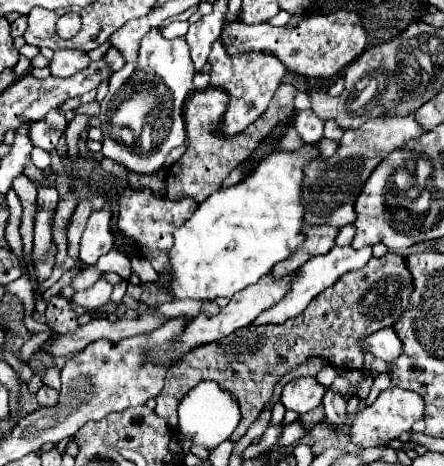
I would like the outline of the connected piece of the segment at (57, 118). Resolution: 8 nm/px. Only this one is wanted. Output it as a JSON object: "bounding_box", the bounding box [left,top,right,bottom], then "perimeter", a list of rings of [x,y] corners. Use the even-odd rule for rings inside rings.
{"bounding_box":[29,108,67,150],"perimeter":[[[55,108],[43,120],[39,120],[39,124],[31,126],[31,132],[29,132],[31,142],[33,142],[33,146],[53,150],[57,146],[59,136],[65,132],[65,128],[67,128],[65,114]]]}

